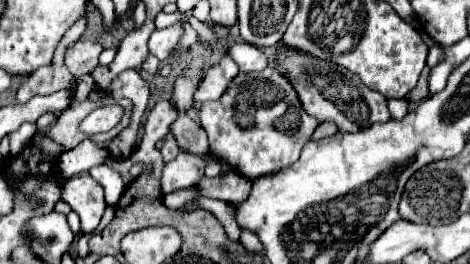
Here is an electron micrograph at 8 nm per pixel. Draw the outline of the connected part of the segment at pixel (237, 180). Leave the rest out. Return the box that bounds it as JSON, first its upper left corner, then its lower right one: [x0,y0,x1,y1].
[197,171,251,203]

